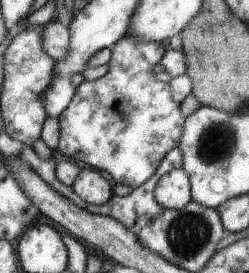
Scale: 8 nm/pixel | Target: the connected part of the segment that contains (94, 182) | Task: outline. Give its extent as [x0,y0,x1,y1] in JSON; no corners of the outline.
[73,167,114,205]

